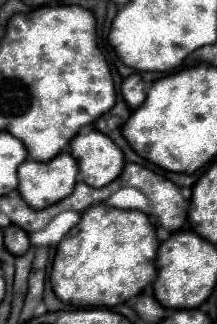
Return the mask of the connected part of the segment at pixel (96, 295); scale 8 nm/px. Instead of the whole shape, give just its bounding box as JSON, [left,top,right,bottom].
[50,203,160,307]

